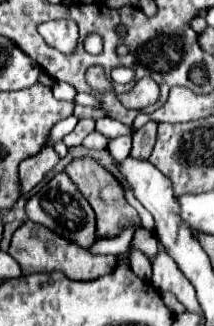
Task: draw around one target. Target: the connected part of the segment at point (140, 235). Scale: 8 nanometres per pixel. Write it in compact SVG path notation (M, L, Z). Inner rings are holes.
M139 226L135 230L135 238L133 238L131 248L139 248L141 252L147 254L147 258L153 258L155 252L159 250L159 242L155 238L155 232L153 230L147 230L145 226Z

